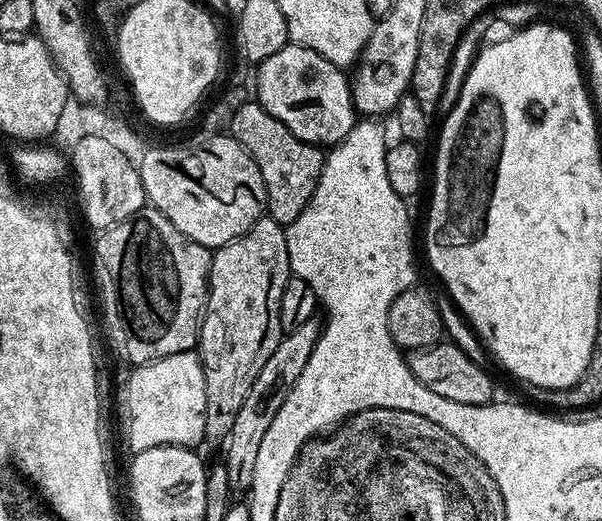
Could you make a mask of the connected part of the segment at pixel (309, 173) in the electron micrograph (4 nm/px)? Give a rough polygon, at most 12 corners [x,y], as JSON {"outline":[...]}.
{"outline":[[258,102],[229,134],[257,162],[266,215],[289,225],[323,173],[322,147],[301,142]]}

